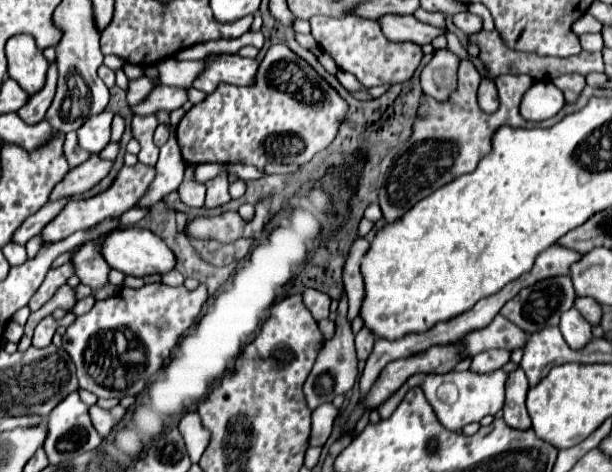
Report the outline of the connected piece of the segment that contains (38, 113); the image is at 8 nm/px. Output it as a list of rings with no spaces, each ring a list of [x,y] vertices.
[[[55,61],[49,63],[49,71],[47,71],[47,81],[45,81],[45,87],[31,95],[31,99],[27,101],[25,107],[21,107],[17,113],[19,117],[29,123],[29,125],[35,125],[39,121],[43,121],[47,109],[51,107],[51,101],[55,97],[55,87],[57,87],[57,69],[55,69]]]

